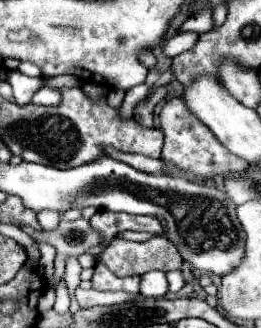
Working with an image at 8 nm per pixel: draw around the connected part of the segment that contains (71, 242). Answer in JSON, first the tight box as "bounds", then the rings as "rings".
{"bounds":[23,218,101,286],"rings":[[[79,218],[75,222],[61,222],[55,232],[35,232],[33,228],[27,228],[27,226],[23,226],[23,230],[41,242],[49,242],[57,250],[53,286],[57,286],[61,282],[61,278],[65,274],[65,262],[69,256],[79,258],[89,248],[101,244],[101,236],[83,218]]]}

